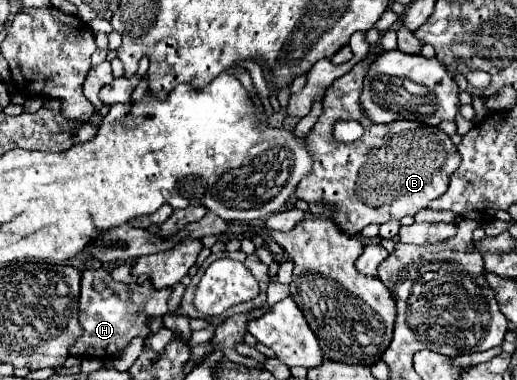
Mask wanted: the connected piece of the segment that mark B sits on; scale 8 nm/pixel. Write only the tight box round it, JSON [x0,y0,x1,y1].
[295,51,461,237]

